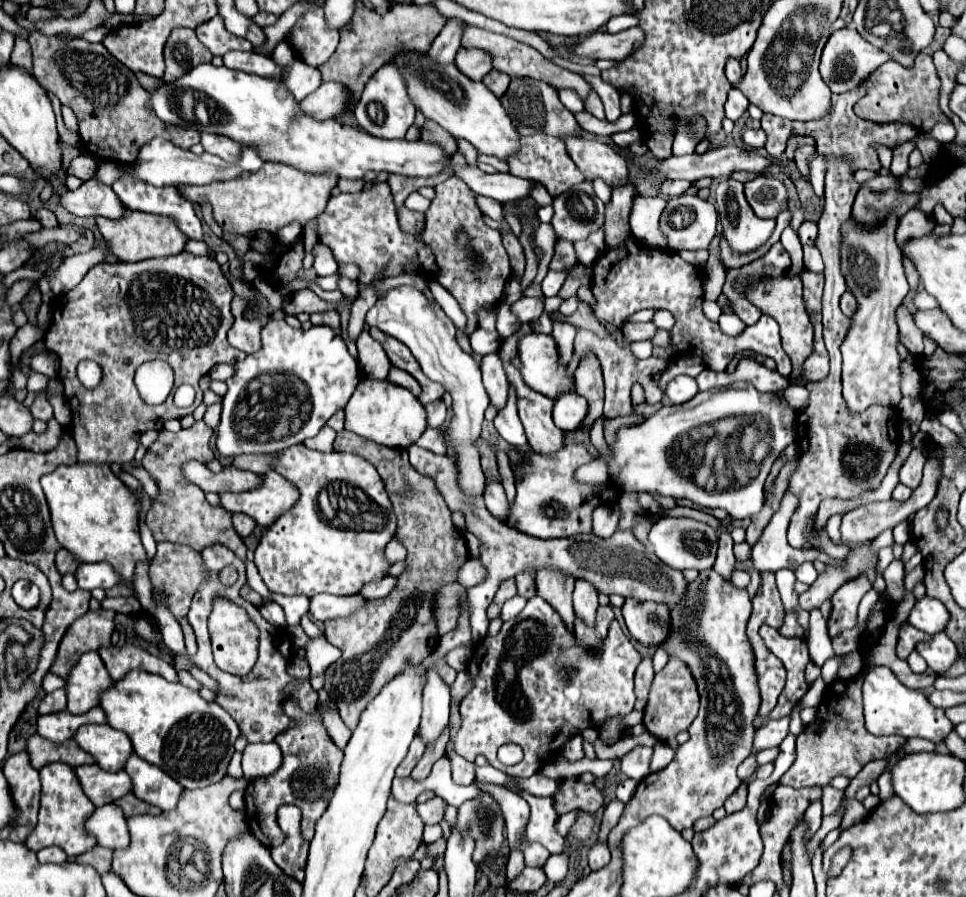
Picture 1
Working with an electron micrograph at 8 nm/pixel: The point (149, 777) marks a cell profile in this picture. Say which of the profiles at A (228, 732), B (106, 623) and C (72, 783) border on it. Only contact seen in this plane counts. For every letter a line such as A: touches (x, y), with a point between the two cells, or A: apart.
A: touches (161, 769)
B: apart
C: apart

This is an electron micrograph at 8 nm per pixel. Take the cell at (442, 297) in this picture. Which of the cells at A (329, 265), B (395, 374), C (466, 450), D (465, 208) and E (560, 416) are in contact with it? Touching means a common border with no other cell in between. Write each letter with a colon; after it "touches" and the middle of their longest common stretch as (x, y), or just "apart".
A: apart
B: apart
C: touches (446, 314)
D: touches (454, 299)
E: apart

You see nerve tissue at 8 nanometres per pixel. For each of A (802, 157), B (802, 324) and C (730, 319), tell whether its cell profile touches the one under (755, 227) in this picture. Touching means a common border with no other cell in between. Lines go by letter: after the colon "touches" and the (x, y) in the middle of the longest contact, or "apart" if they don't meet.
A: apart
B: apart
C: apart

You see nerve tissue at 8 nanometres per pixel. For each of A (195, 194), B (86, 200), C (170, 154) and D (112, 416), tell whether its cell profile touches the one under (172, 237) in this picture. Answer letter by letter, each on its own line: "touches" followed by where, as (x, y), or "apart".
A: apart
B: touches (110, 218)
C: apart
D: touches (150, 258)

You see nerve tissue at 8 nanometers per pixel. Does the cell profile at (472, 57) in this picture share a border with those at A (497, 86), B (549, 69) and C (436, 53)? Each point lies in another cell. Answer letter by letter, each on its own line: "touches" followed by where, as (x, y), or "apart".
A: touches (487, 73)
B: touches (481, 50)
C: touches (456, 54)

